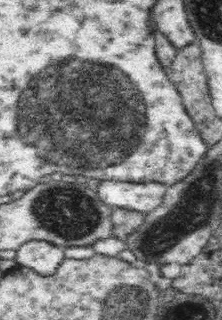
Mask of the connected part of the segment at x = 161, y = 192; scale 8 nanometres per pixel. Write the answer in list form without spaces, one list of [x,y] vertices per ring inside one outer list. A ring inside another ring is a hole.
[[[100,182],[98,195],[109,206],[119,206],[145,213],[158,208],[168,194],[170,185],[165,182]]]

